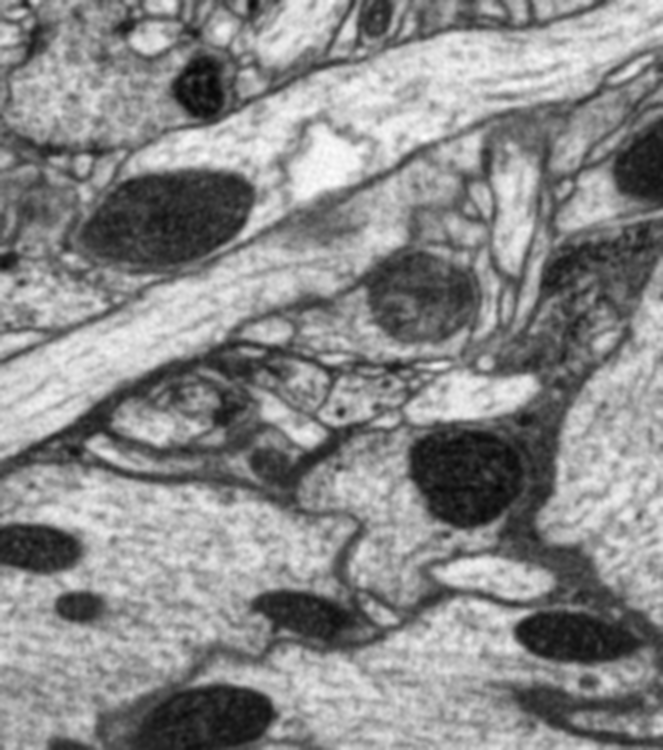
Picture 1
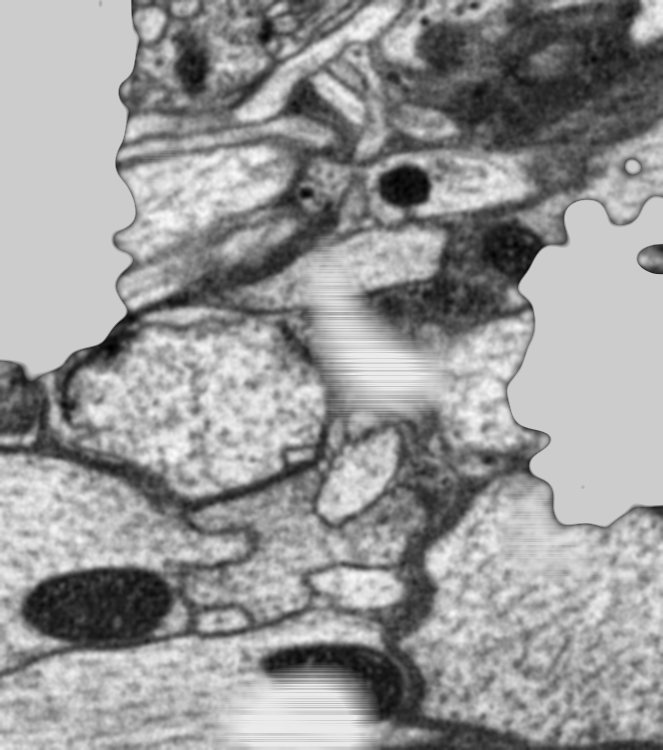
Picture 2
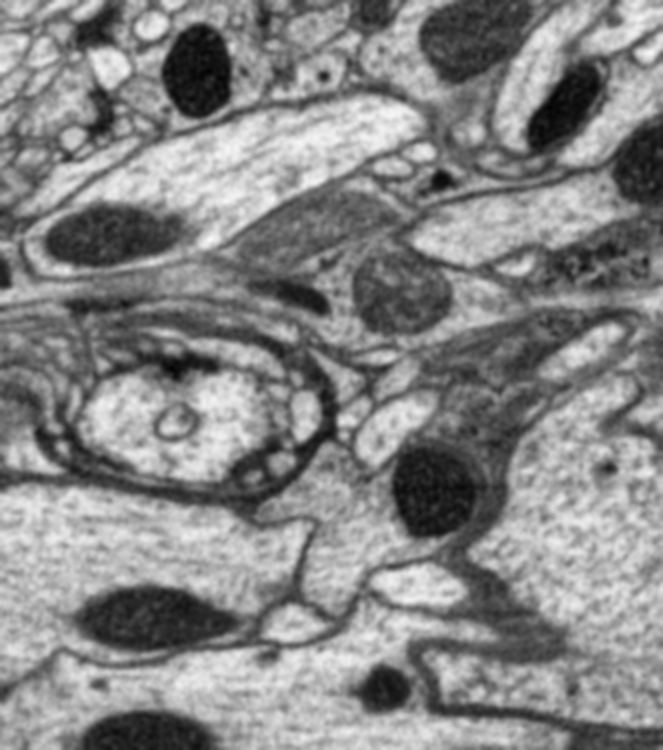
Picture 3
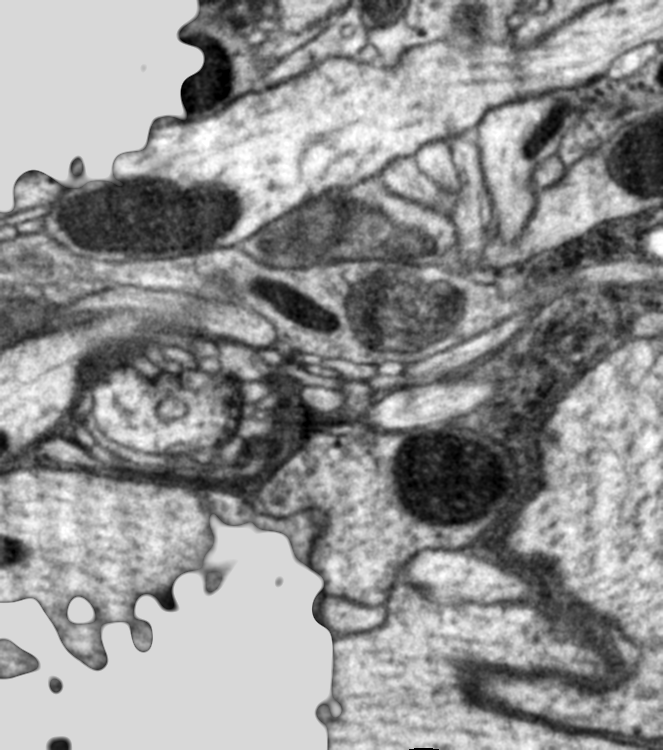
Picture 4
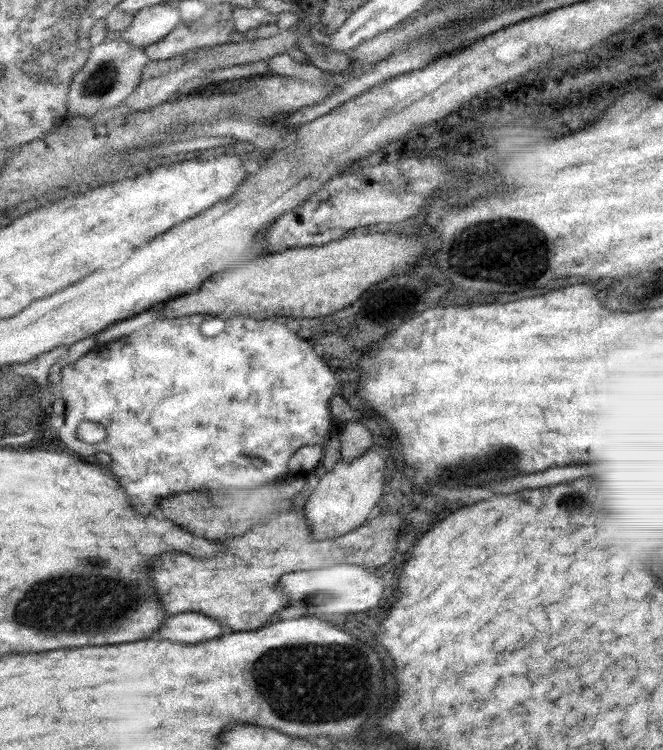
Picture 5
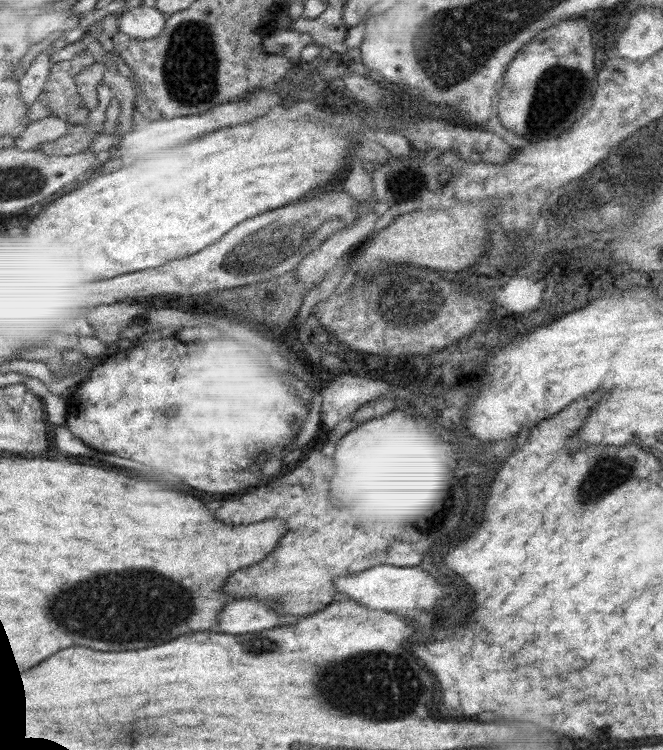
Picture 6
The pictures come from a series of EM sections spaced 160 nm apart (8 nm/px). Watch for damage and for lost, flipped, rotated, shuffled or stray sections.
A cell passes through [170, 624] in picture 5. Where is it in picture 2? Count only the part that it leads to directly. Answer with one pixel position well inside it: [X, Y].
[226, 621]

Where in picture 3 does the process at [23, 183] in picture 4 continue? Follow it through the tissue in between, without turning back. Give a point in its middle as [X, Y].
[68, 178]

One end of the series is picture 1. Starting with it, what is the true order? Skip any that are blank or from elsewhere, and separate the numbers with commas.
1, 4, 3, 6, 2, 5

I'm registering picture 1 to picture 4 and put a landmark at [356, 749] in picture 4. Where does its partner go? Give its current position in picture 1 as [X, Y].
[349, 745]

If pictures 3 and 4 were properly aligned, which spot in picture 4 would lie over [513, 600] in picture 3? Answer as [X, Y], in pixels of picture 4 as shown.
[524, 600]

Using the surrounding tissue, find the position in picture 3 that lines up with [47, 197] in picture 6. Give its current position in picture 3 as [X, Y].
[40, 200]

